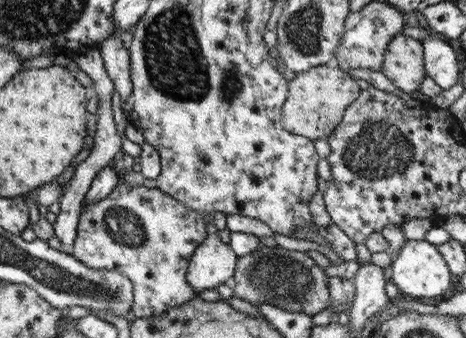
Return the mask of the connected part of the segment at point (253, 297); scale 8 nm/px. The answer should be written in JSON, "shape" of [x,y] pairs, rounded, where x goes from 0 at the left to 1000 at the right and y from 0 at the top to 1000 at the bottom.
{"shape":[[[560,725],[536,751],[509,760],[491,831],[500,873],[541,902],[569,893],[616,923],[655,923],[667,938],[685,929],[706,908],[704,822],[657,749]]]}

